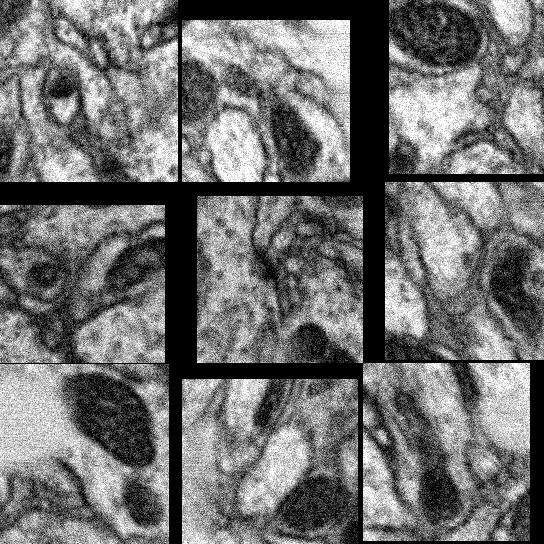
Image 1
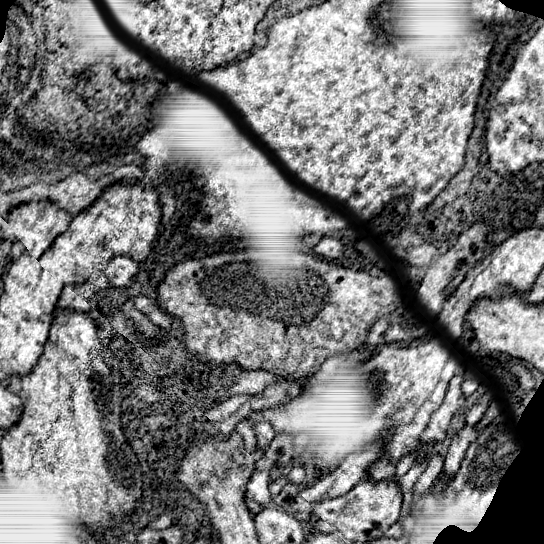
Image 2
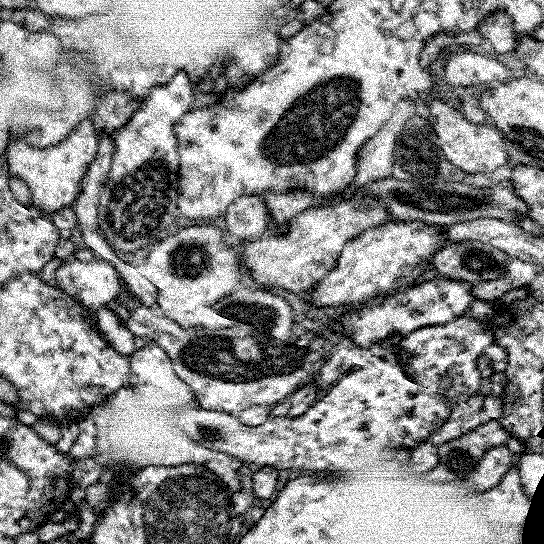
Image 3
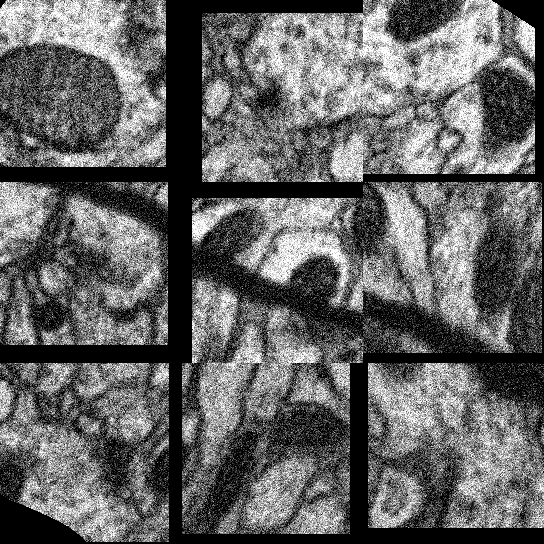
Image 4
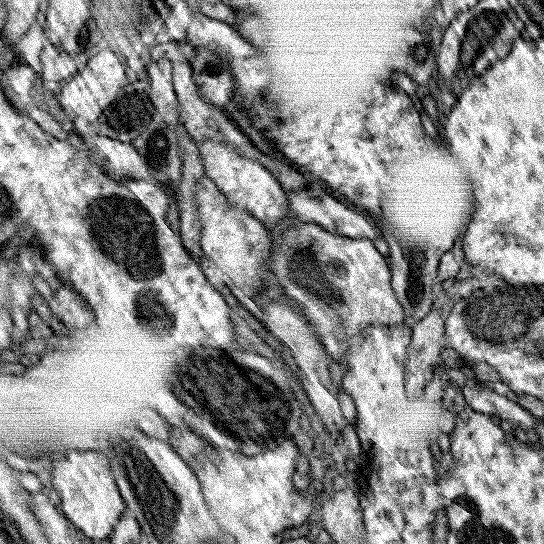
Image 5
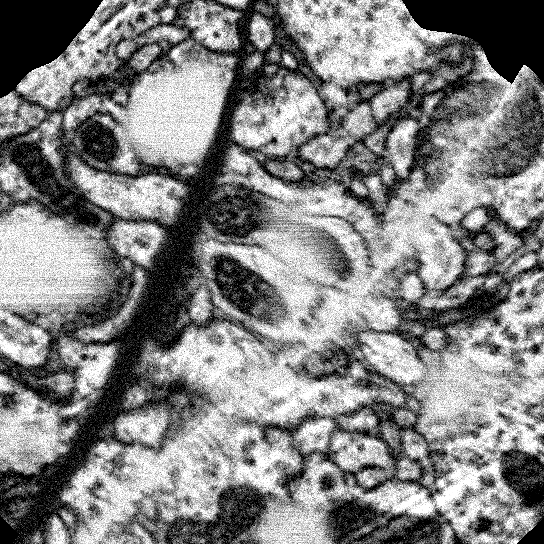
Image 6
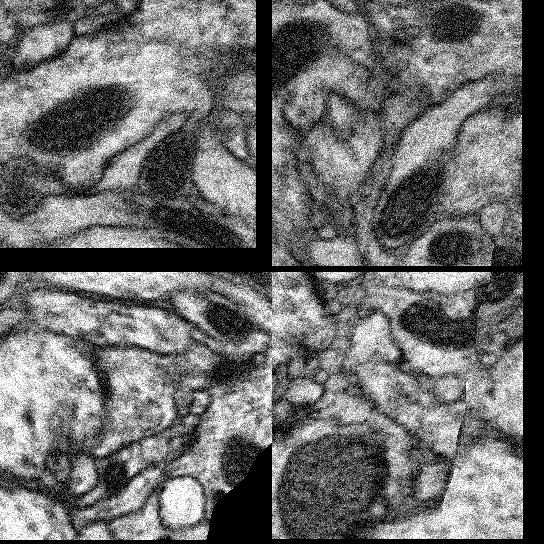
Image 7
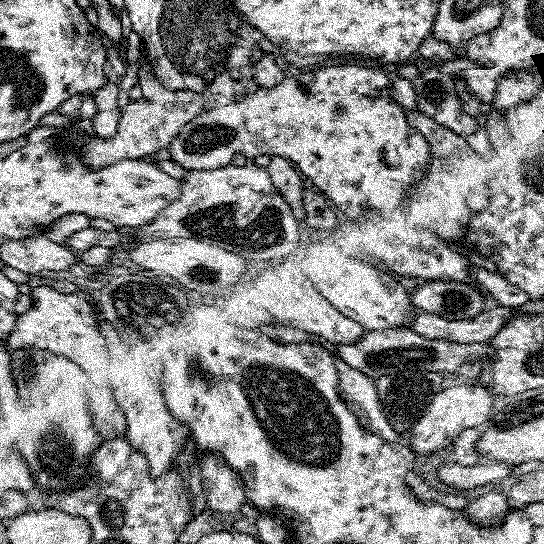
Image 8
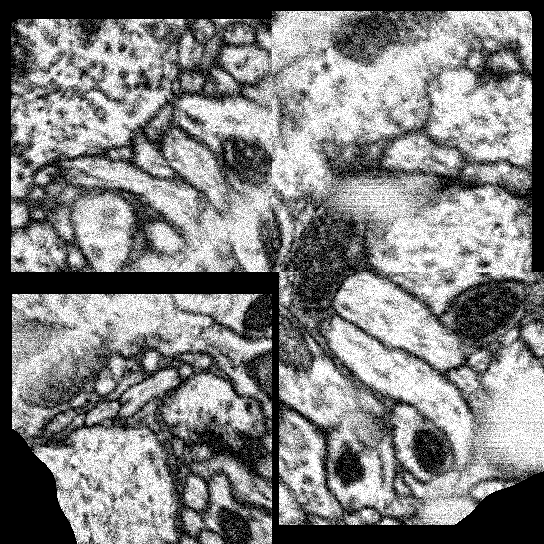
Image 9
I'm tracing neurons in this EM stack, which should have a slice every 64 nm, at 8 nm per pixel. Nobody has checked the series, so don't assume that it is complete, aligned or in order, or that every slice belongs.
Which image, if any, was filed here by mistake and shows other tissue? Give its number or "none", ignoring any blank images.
2

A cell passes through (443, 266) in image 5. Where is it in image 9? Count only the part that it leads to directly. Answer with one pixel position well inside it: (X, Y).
(102, 411)

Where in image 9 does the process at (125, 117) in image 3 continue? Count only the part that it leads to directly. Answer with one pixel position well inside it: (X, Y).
(271, 90)

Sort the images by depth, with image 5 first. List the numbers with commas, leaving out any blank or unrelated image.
5, 1, 8, 3, 7, 4, 6, 9

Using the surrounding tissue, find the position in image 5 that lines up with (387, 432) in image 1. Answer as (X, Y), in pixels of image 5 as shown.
(388, 244)

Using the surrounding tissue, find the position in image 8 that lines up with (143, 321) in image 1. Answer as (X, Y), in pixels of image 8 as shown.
(416, 0)

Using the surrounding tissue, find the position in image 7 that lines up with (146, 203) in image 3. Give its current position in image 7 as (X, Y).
(416, 203)

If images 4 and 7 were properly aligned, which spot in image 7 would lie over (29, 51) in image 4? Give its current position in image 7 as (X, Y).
(282, 512)

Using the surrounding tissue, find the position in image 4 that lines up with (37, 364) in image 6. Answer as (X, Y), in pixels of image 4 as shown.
(425, 477)

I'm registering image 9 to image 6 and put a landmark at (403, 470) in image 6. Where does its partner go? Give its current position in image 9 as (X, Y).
(209, 36)

